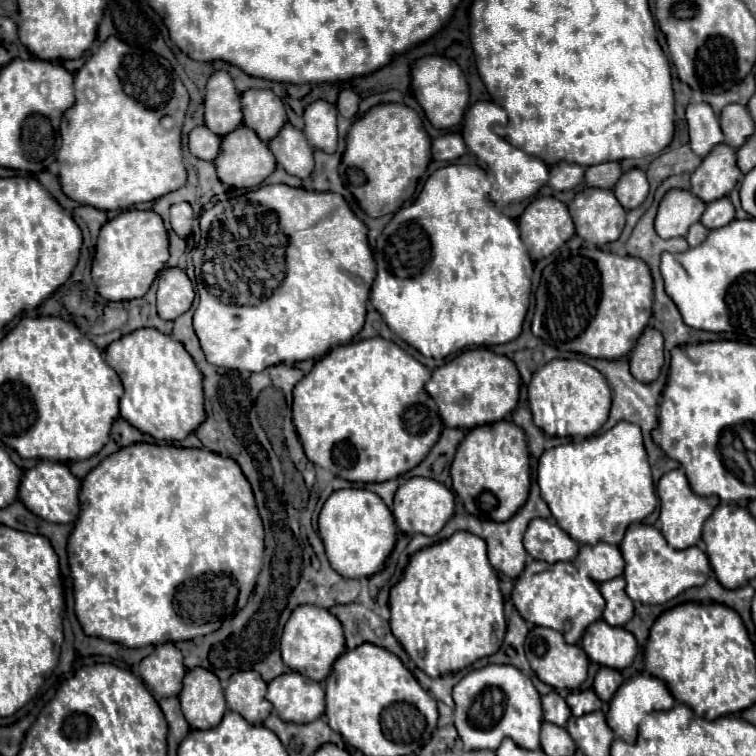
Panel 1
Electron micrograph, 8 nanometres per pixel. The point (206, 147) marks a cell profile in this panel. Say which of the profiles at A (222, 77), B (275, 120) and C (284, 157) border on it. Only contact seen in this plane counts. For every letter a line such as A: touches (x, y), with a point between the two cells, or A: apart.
A: touches (212, 131)
B: apart
C: apart

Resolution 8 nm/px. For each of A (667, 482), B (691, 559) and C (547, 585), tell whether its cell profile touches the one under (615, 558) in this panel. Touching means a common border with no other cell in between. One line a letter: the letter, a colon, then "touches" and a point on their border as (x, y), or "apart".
A: apart
B: touches (623, 559)
C: touches (584, 575)

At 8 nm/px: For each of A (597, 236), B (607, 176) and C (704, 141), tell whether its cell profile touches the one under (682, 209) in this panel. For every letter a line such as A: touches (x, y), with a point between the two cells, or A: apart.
A: apart
B: apart
C: apart

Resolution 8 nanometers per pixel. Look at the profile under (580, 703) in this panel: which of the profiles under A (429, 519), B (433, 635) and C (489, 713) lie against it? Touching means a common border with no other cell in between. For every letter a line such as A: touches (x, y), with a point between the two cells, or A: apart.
A: apart
B: apart
C: apart

